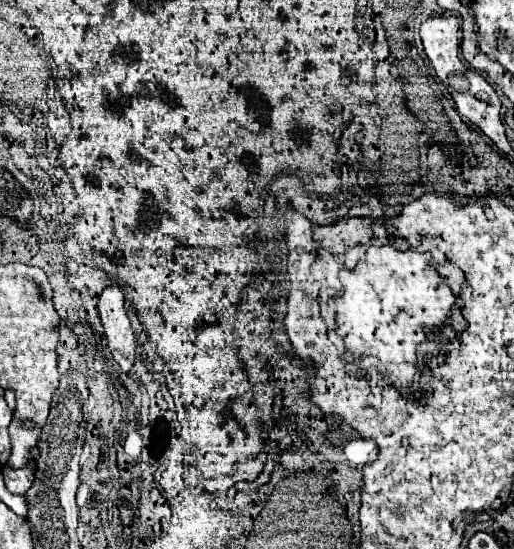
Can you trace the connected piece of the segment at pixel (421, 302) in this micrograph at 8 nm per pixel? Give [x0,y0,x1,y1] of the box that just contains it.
[331,243,455,393]

